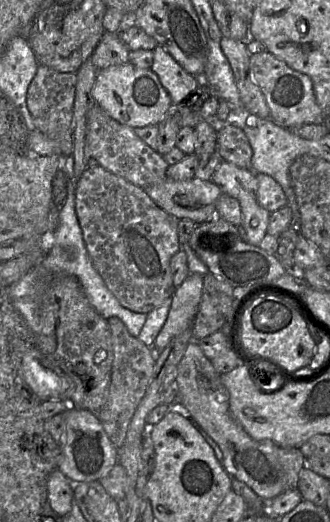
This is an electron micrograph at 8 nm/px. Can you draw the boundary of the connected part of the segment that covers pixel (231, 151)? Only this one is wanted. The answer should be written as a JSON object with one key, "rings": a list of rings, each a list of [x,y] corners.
{"rings":[[[229,122],[216,123],[216,140],[223,161],[251,168],[252,149],[241,128]]]}

